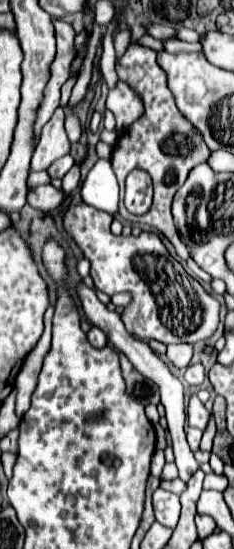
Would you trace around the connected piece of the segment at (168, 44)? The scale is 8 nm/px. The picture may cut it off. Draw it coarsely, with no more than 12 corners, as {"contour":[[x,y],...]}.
{"contour":[[163,39],[169,53],[199,51],[199,43],[185,43],[179,39]]}

